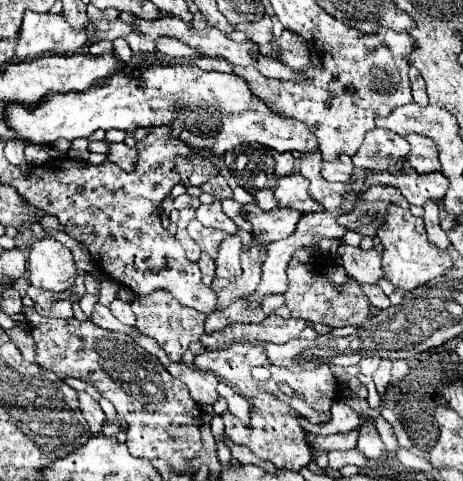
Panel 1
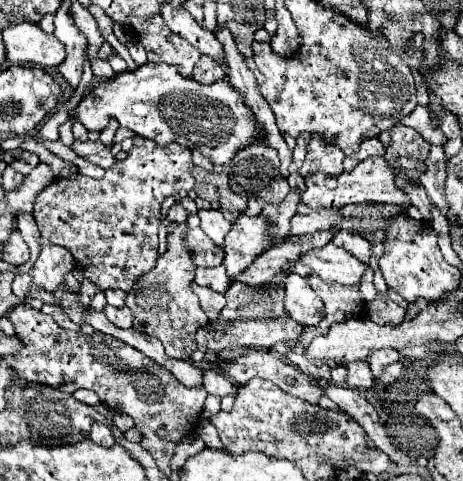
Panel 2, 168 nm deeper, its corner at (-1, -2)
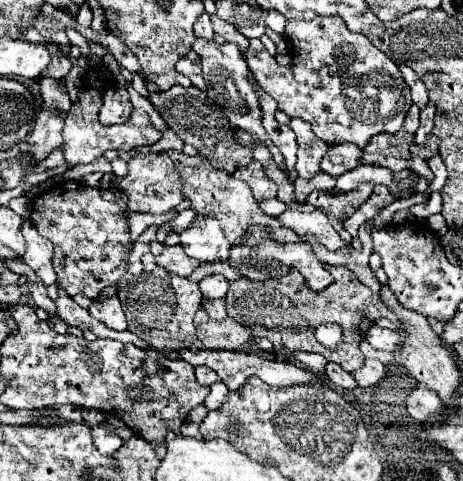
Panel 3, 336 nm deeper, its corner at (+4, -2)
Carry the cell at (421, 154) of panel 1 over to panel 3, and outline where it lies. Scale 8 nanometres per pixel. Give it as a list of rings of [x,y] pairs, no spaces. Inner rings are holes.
[[[399,130],[393,134],[382,132],[369,140],[369,144],[365,146],[365,152],[379,153],[386,157],[411,158],[411,152],[409,152],[411,142],[413,142],[413,134],[405,130]]]

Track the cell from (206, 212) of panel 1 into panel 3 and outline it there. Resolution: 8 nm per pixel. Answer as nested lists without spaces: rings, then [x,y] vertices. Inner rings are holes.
[[[197,220],[181,234],[181,246],[189,258],[205,262],[225,262],[229,258],[231,246],[227,246],[227,240],[223,238],[223,232],[219,230],[219,222],[215,220]]]

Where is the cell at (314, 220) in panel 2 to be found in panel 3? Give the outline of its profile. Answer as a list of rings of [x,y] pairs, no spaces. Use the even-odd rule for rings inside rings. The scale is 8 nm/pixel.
[[[371,182],[364,183],[361,187],[351,191],[351,194],[329,194],[315,190],[309,194],[307,202],[315,208],[331,210],[337,220],[347,220],[371,195]]]

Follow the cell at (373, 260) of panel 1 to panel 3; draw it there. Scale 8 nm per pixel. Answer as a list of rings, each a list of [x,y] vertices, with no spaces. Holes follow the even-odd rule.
[[[259,242],[259,246],[233,246],[229,254],[231,268],[239,272],[239,276],[251,278],[251,280],[269,280],[269,278],[283,278],[289,274],[291,268],[299,270],[305,278],[305,284],[309,290],[319,292],[333,284],[333,276],[325,270],[325,266],[317,260],[311,246],[303,242],[303,246],[279,246],[277,242]]]

